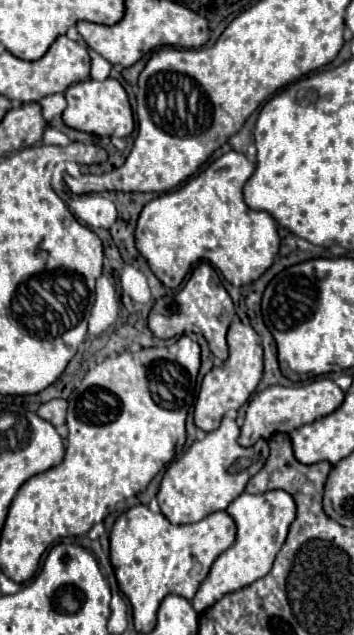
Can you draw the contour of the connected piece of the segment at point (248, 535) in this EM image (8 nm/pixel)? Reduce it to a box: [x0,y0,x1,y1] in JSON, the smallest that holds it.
[192,491,296,613]

